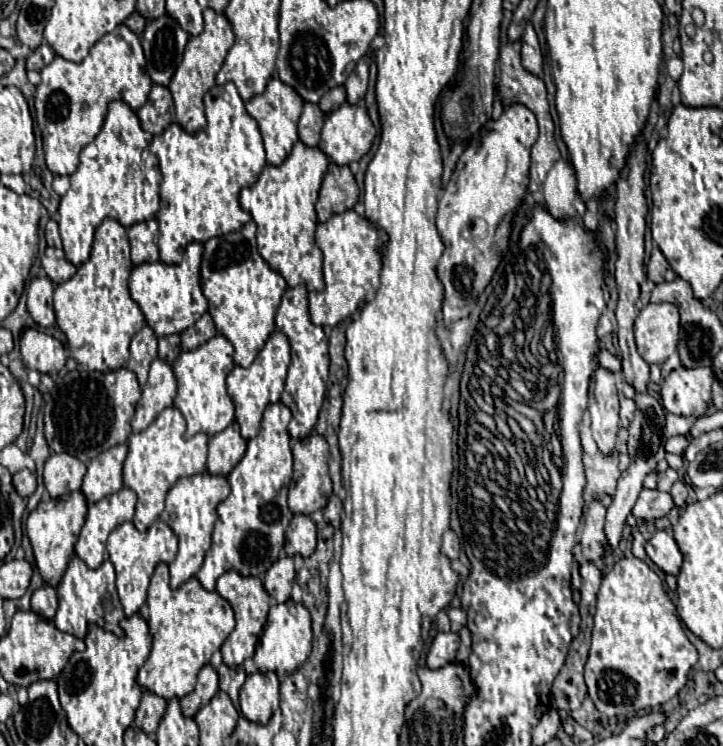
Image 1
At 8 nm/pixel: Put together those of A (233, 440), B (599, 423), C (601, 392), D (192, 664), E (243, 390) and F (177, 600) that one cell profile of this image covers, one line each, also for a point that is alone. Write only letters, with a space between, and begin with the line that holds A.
A
B C
D F
E

